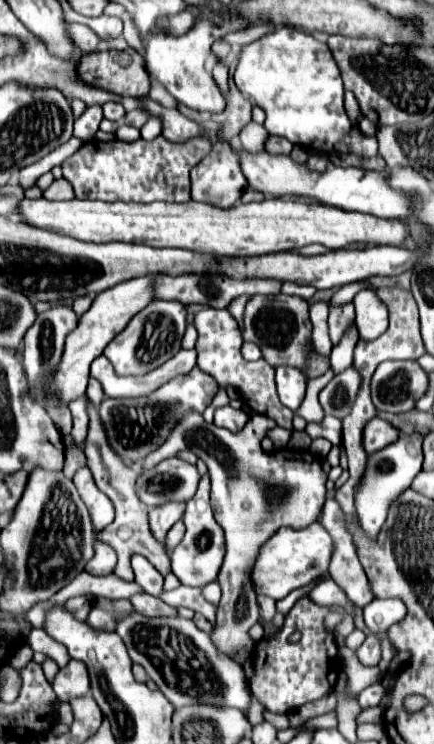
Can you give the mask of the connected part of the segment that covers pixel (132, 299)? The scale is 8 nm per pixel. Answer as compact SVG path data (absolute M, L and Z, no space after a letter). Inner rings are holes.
M146 275L146 277L136 277L136 279L130 279L130 281L118 283L116 287L96 295L92 307L80 317L78 327L68 335L62 361L60 361L58 369L56 369L56 375L50 381L50 383L54 383L54 389L58 391L58 395L66 403L70 403L72 399L84 395L86 385L88 385L90 363L96 357L102 355L108 341L112 341L116 337L116 333L120 333L138 311L142 311L152 299L156 299L154 291L156 291L156 281L154 281L154 277Z

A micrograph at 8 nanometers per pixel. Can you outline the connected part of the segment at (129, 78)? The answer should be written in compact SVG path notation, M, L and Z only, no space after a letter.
M124 49L124 51L100 51L100 53L88 53L82 55L80 67L78 67L80 77L94 87L102 87L106 91L112 91L116 95L124 97L146 97L150 93L150 77L144 67L144 59L138 51L134 49Z

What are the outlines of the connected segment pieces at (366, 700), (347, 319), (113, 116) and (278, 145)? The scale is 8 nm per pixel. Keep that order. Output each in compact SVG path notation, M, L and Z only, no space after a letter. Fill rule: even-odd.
M376 683L376 685L366 687L366 689L358 695L358 703L360 703L360 707L362 707L362 709L378 707L384 695L386 695L386 689L384 689L382 685L378 685L378 683Z
M352 302L336 307L336 309L329 309L328 325L330 325L330 339L334 345L340 343L340 339L346 335L346 331L354 322L355 312Z
M114 101L104 103L104 105L102 105L102 110L104 118L110 121L120 121L120 119L126 115L124 107L122 107L120 103L114 103Z
M270 135L268 139L266 139L266 151L270 151L270 153L290 153L292 151L292 143L288 141L288 139L284 139L284 137L276 137L276 135Z

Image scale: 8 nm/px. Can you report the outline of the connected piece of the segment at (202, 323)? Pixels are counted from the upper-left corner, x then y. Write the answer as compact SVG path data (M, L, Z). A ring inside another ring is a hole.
M204 307L194 315L194 327L198 331L198 367L212 375L220 387L234 387L240 393L240 399L258 415L266 415L274 419L280 427L286 427L292 431L292 417L294 413L284 407L276 395L274 385L274 369L264 361L246 361L240 353L242 347L242 333L236 323L236 319L226 309L210 309Z

